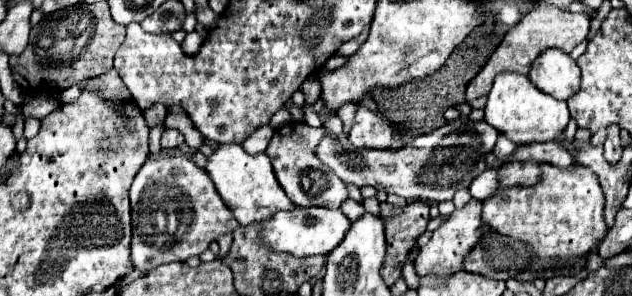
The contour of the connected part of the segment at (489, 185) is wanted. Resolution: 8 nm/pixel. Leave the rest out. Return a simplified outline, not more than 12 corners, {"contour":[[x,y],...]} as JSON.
{"contour":[[486,169],[470,183],[474,199],[484,201],[498,187],[498,171]]}

